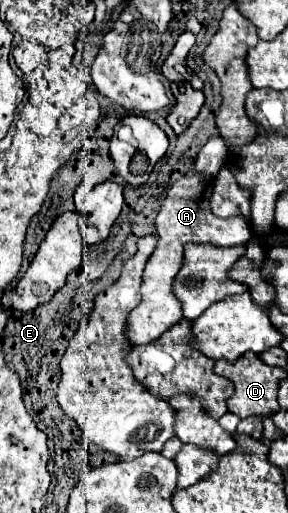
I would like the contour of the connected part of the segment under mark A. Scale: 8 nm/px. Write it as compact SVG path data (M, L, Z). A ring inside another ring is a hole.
M191 173L181 177L167 193L167 199L163 201L163 207L157 215L157 235L159 243L153 255L147 261L145 273L143 273L143 285L141 295L143 301L139 307L135 307L129 313L127 319L127 337L131 345L143 345L149 341L159 339L173 323L181 321L181 303L177 303L177 297L173 295L173 279L177 277L177 271L181 269L183 259L183 247L185 243L213 243L221 247L231 245L245 245L251 239L251 227L241 219L241 215L235 217L215 217L213 211L209 211L209 195L213 193L213 181L201 173Z

